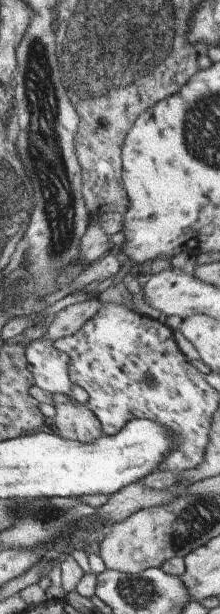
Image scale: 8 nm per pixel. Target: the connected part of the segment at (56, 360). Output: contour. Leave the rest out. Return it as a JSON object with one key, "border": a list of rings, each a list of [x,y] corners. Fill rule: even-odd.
{"border":[[[40,337],[32,340],[25,347],[28,368],[33,375],[34,385],[48,391],[70,396],[73,383],[69,377],[69,355],[61,357],[64,350],[55,349],[51,339]]]}

